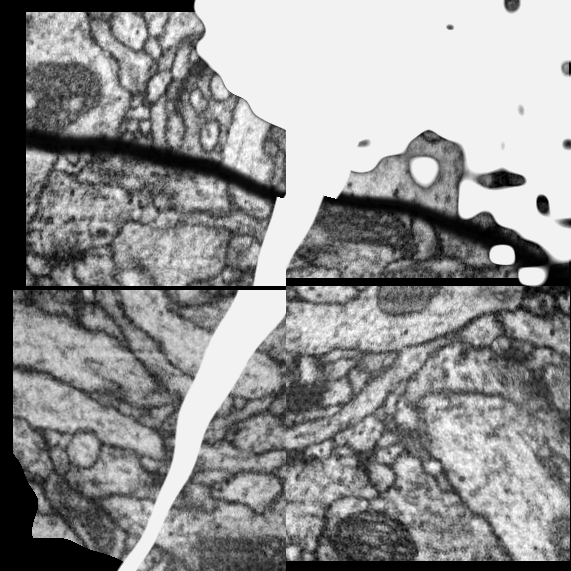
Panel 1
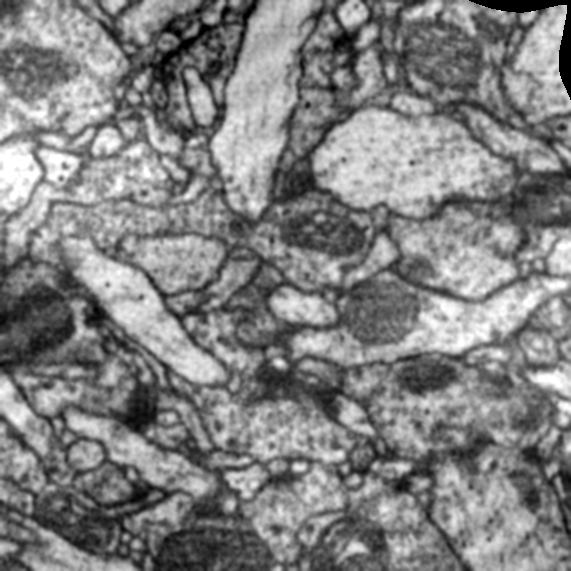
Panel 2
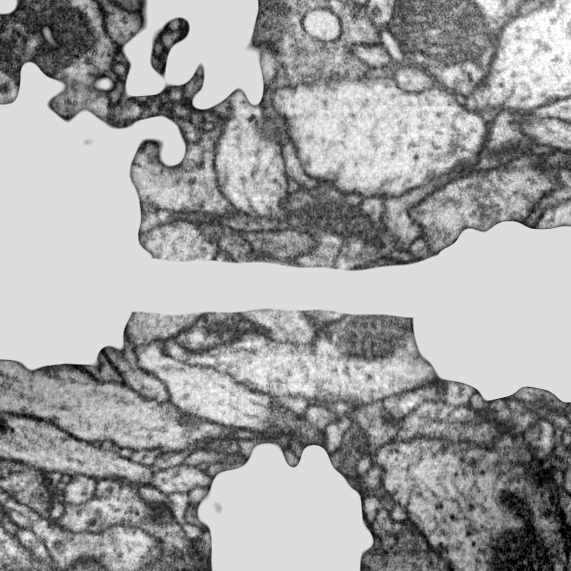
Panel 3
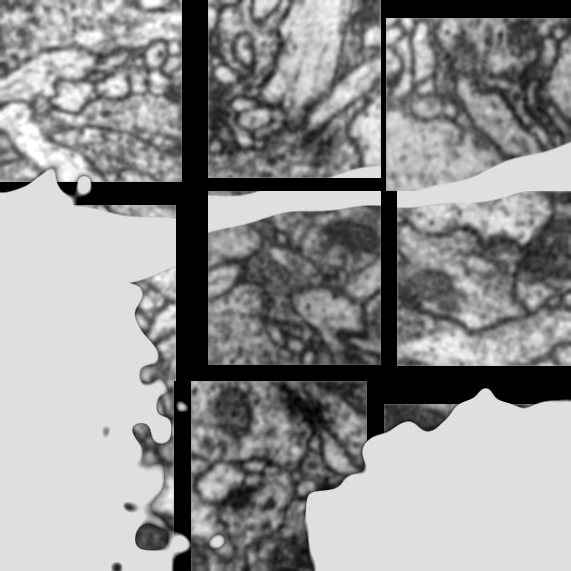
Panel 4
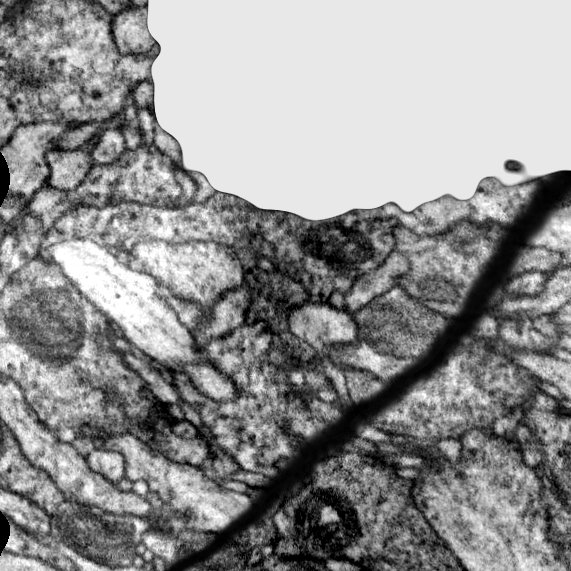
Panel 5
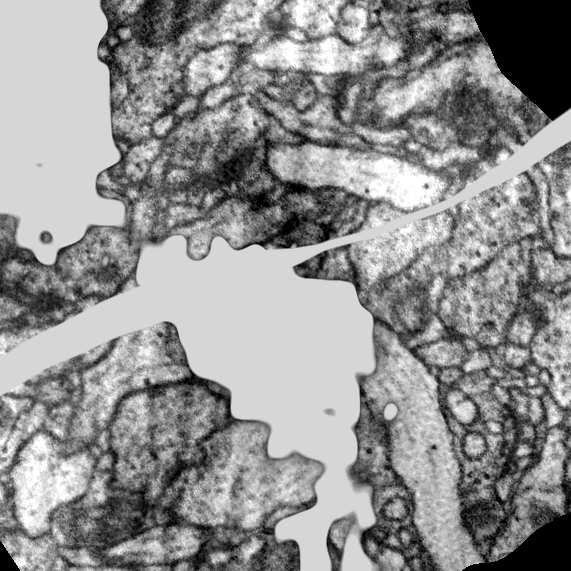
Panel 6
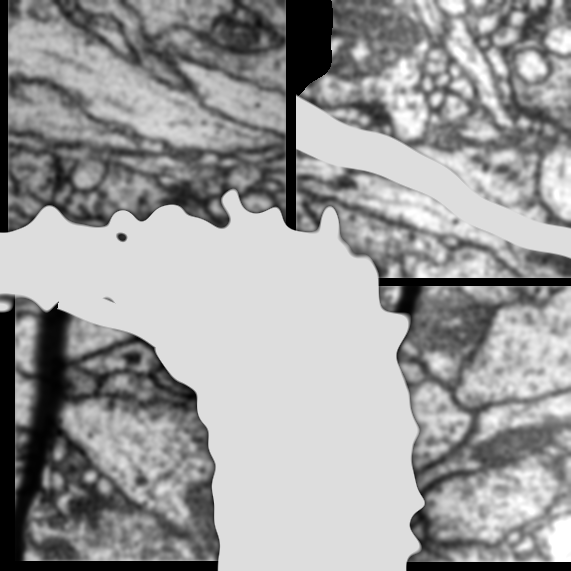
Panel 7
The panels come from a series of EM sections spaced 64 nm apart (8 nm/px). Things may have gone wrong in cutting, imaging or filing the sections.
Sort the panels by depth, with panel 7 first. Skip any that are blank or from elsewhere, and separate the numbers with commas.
7, 3, 1, 6, 2, 5, 4

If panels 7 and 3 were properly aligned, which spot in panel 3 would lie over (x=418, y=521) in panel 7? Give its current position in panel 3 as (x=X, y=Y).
(x=425, y=231)

